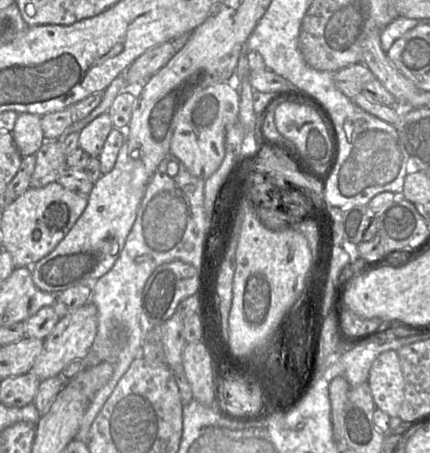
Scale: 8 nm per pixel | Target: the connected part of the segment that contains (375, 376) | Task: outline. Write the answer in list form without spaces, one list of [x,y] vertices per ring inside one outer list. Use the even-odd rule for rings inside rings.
[[[385,351],[374,360],[368,384],[376,408],[389,417],[398,417],[404,400],[404,377],[397,351]]]

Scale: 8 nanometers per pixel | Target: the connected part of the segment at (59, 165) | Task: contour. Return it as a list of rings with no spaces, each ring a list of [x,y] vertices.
[[[46,140],[35,157],[35,169],[30,180],[30,187],[32,188],[42,188],[57,181],[67,168],[67,156],[60,140]]]

